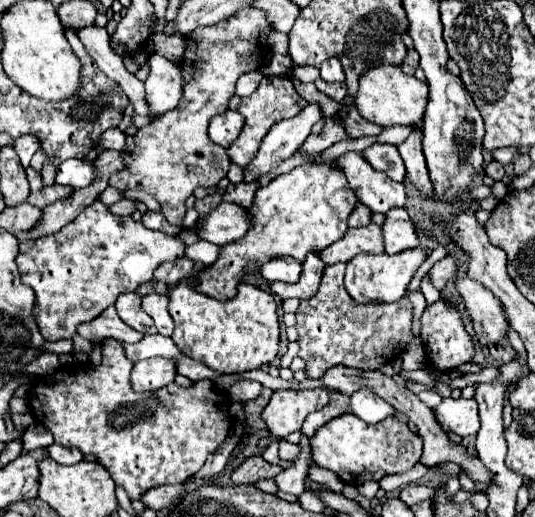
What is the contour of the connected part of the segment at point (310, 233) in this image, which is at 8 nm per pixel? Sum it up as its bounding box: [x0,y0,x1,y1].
[198,162,356,300]

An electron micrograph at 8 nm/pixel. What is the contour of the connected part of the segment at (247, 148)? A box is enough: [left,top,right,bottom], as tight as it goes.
[228,76,308,168]

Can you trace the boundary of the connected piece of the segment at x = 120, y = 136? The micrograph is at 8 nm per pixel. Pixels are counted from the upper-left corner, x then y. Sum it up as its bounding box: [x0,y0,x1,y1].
[100,128,126,151]

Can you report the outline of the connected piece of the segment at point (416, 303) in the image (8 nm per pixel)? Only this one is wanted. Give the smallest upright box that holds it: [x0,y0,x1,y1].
[408,290,426,336]

